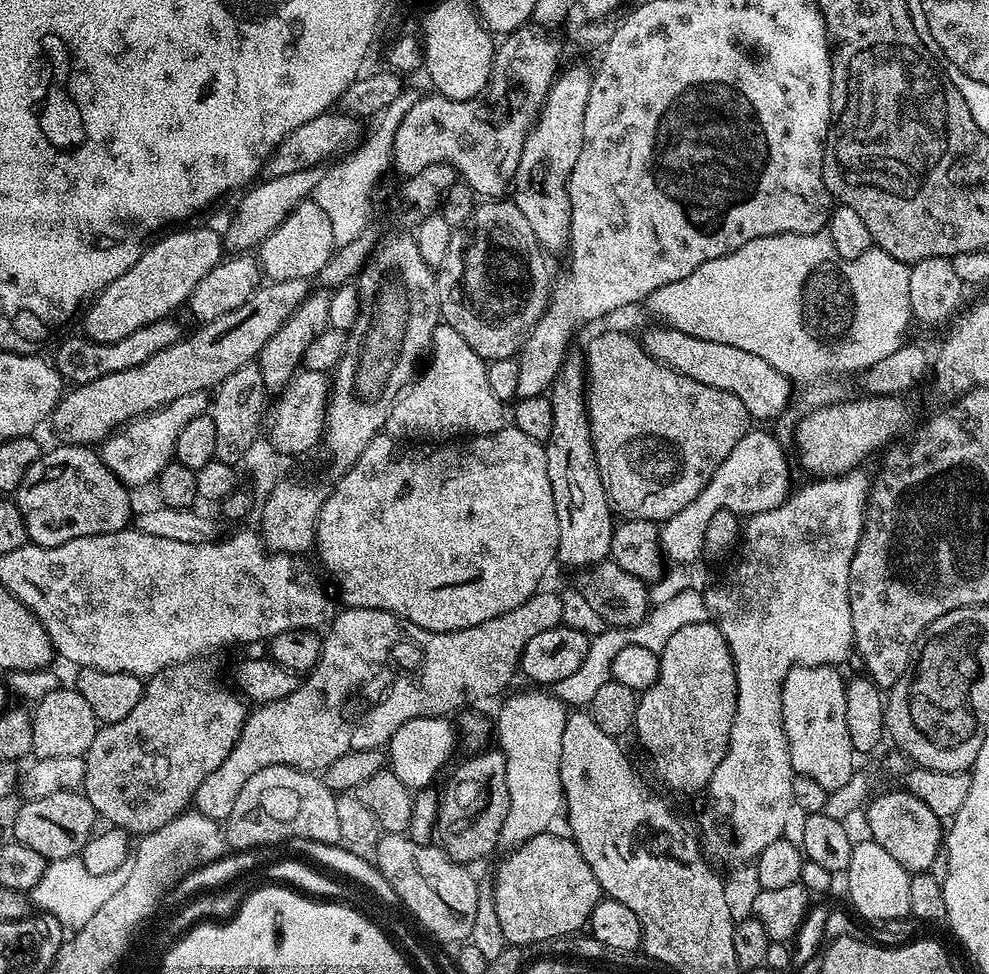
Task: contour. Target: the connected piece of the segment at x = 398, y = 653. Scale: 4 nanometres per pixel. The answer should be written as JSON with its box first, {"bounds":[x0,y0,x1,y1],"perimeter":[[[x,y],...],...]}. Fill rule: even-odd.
{"bounds":[195,590,563,822],"perimeter":[[[538,590],[522,606],[514,606],[514,610],[498,614],[498,618],[453,632],[427,632],[392,612],[373,608],[345,607],[344,612],[337,611],[323,633],[320,657],[311,672],[286,698],[249,711],[234,750],[226,754],[226,762],[198,786],[195,811],[219,822],[227,821],[242,786],[258,770],[266,770],[266,766],[290,766],[316,774],[344,754],[367,748],[383,749],[402,722],[427,716],[448,718],[469,706],[479,705],[476,704],[479,700],[498,695],[511,682],[512,675],[517,675],[526,642],[542,634],[542,630],[561,627],[563,608],[559,595],[544,591]]]}

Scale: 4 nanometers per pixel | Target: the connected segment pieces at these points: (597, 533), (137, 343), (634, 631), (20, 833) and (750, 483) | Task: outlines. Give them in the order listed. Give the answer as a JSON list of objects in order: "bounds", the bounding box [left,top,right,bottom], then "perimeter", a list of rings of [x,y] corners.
[{"bounds":[544,355,614,570],"perimeter":[[[569,355],[564,360],[556,380],[550,389],[550,399],[554,406],[554,426],[550,438],[544,444],[546,450],[546,470],[550,473],[550,490],[554,490],[554,510],[558,510],[558,550],[559,563],[568,568],[587,570],[601,564],[612,555],[612,529],[614,509],[608,502],[608,495],[598,470],[598,462],[592,445],[592,431],[588,421],[588,401],[586,399],[586,364],[583,359]]]},{"bounds":[54,318,182,386],"perimeter":[[[165,318],[134,330],[134,334],[126,334],[126,338],[118,338],[118,342],[94,342],[87,335],[79,335],[62,341],[57,346],[54,357],[56,369],[72,386],[94,382],[94,378],[106,378],[106,374],[118,374],[118,370],[131,370],[133,366],[142,366],[142,362],[146,362],[146,358],[154,358],[158,350],[166,350],[178,343],[182,338],[182,331],[180,332],[180,324],[176,318]]]},{"bounds":[554,590,708,709],"perimeter":[[[689,590],[675,595],[674,598],[669,599],[667,602],[655,605],[649,611],[647,618],[641,624],[633,626],[633,628],[607,627],[604,632],[598,633],[589,639],[586,658],[582,662],[582,666],[578,666],[578,670],[574,670],[574,674],[562,678],[562,682],[554,685],[554,695],[569,709],[587,709],[594,702],[594,693],[602,686],[606,686],[606,682],[612,679],[614,657],[618,655],[618,650],[622,650],[622,646],[627,644],[646,646],[646,650],[654,650],[659,654],[666,646],[666,642],[679,629],[694,623],[702,623],[708,619],[708,608],[704,604],[703,595],[699,591]]]},{"bounds":[12,790,98,862],"perimeter":[[[80,790],[24,800],[21,805],[16,812],[16,821],[12,824],[15,843],[30,846],[30,850],[38,850],[38,854],[42,854],[49,862],[79,857],[98,828],[94,806],[90,806]]]},{"bounds":[659,430,792,565],"perimeter":[[[750,430],[730,450],[726,462],[714,470],[714,478],[706,482],[702,494],[690,502],[690,506],[682,506],[678,514],[663,521],[659,529],[660,546],[673,565],[695,565],[695,560],[704,552],[704,535],[706,525],[714,514],[719,512],[735,512],[740,518],[756,516],[766,510],[774,510],[783,500],[788,499],[792,484],[792,472],[788,469],[788,456],[784,448],[768,432]]]}]

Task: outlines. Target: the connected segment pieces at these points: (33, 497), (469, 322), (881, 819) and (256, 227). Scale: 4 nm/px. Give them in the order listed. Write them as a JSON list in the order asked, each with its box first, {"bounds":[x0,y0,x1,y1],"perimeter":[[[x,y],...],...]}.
[{"bounds":[14,444,134,548],"perimeter":[[[83,444],[55,447],[49,452],[48,449],[41,451],[14,493],[18,510],[22,510],[26,522],[29,541],[49,548],[62,546],[74,538],[125,531],[134,516],[133,493],[128,485],[106,467],[95,447]]]},{"bounds":[435,198,550,362],"perimeter":[[[488,198],[485,201],[485,204],[484,201],[477,203],[466,223],[459,225],[453,231],[450,246],[447,247],[440,266],[435,269],[435,274],[441,321],[454,326],[454,330],[458,330],[458,334],[462,334],[462,338],[466,338],[466,343],[470,346],[470,350],[474,350],[474,354],[478,354],[485,362],[491,362],[498,359],[513,359],[519,353],[521,346],[524,345],[524,340],[530,334],[530,330],[548,308],[550,283],[548,284],[548,264],[544,261],[546,259],[545,253],[540,247],[538,238],[534,238],[534,230],[530,230],[530,226],[526,223],[526,217],[522,215],[522,210],[518,210],[518,206],[508,198]]]},{"bounds":[866,790,942,874],"perimeter":[[[897,790],[873,795],[866,805],[868,812],[867,835],[886,854],[890,854],[906,869],[909,874],[929,871],[936,860],[936,855],[942,852],[942,820],[926,806],[926,802],[918,802],[914,794]]]},{"bounds":[222,166,325,254],"perimeter":[[[317,166],[298,170],[294,174],[286,174],[285,176],[271,176],[263,179],[265,181],[262,184],[258,182],[249,187],[243,193],[245,196],[241,198],[240,205],[237,206],[236,213],[233,214],[232,221],[228,224],[228,229],[223,229],[222,239],[225,249],[236,254],[244,254],[252,250],[248,248],[258,247],[267,236],[269,239],[280,224],[286,222],[288,215],[294,212],[299,204],[303,204],[311,197],[318,182],[322,182],[324,173],[325,169]]]}]

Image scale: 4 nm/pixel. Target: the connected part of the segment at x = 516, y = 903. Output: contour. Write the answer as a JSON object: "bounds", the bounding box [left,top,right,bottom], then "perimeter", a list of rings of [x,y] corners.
{"bounds":[491,830,602,946],"perimeter":[[[555,830],[542,832],[509,851],[504,856],[505,860],[496,868],[496,886],[491,887],[492,898],[498,923],[509,945],[540,946],[550,938],[579,933],[587,925],[594,906],[602,898],[598,878],[594,878],[594,870],[590,870],[586,858],[582,858],[582,850],[578,850],[571,835],[563,835],[559,836]]]}

